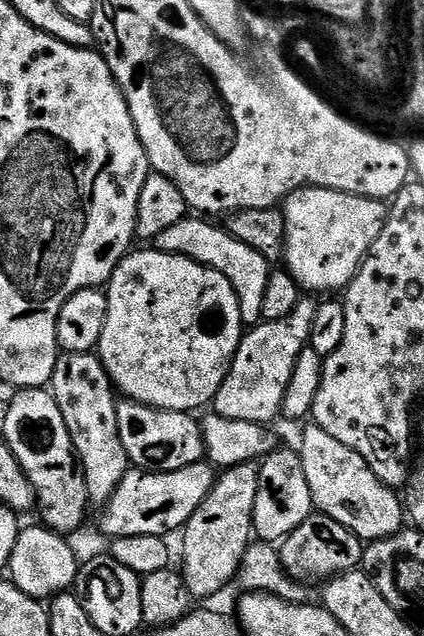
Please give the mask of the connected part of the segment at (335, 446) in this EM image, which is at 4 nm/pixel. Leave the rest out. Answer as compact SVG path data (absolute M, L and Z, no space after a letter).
M308 424L299 438L297 449L301 468L305 468L305 480L309 480L313 507L318 513L337 520L337 524L349 528L349 532L367 544L404 529L405 506L400 495L379 480L353 448L341 444L341 440L333 440L325 428Z

